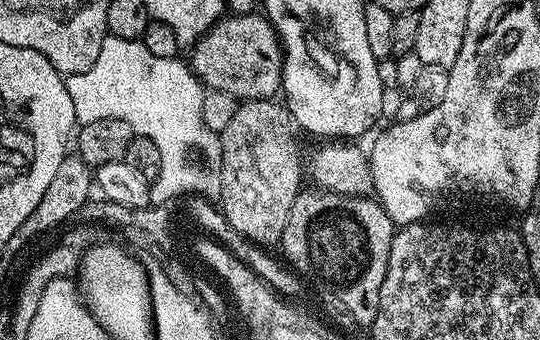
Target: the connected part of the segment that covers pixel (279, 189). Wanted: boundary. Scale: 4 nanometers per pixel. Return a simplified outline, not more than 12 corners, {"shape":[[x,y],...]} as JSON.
{"shape":[[243,101],[220,134],[228,224],[281,243],[303,189],[281,101]]}

